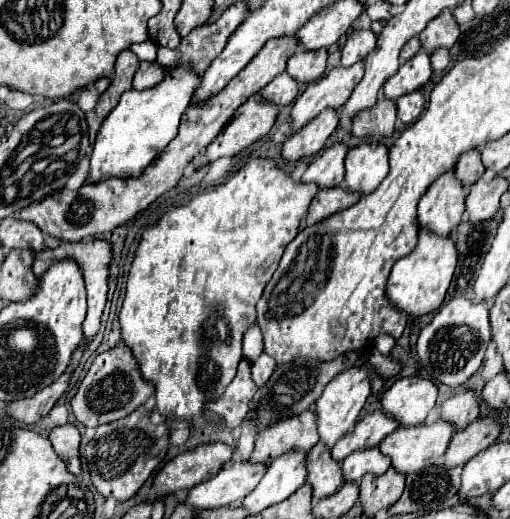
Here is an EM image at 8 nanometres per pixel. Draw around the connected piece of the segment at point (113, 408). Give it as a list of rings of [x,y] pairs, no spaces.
[[[115,347],[93,359],[85,379],[81,381],[75,397],[71,399],[71,409],[73,409],[75,419],[83,427],[95,429],[103,423],[119,421],[119,419],[127,417],[139,405],[143,405],[151,395],[153,395],[153,385],[143,381],[141,371],[139,371],[137,361],[133,359],[131,351],[127,351],[125,347]]]

